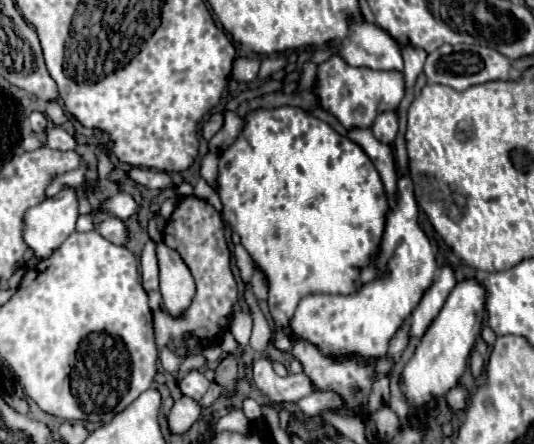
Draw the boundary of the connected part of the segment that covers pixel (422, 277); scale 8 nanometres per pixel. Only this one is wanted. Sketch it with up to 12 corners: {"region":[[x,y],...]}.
{"region":[[408,170],[374,264],[386,280],[304,296],[292,332],[382,358],[438,268]]}

